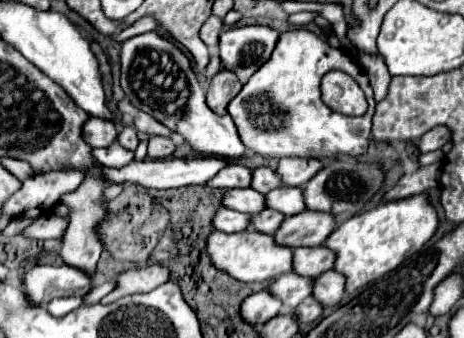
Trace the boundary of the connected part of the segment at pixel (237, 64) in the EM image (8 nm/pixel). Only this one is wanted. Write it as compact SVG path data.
M243 26L219 34L219 58L223 68L231 70L245 84L257 68L271 56L279 32L269 26Z

